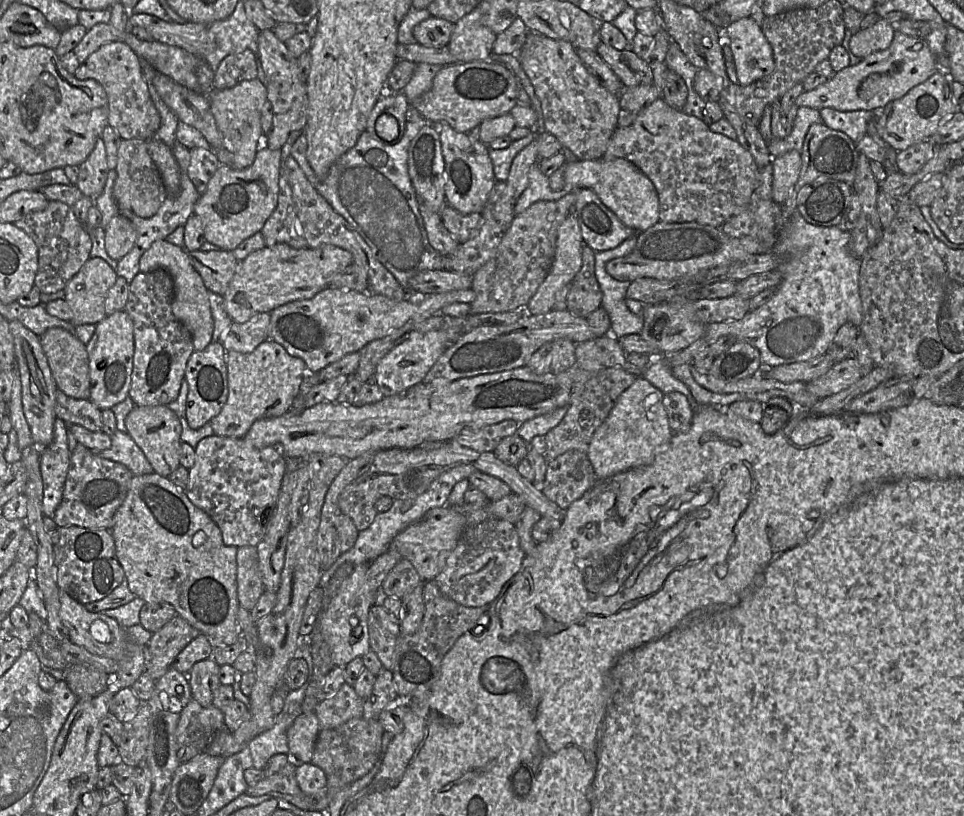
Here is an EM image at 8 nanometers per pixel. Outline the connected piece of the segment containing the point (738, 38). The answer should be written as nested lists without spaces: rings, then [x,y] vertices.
[[[750,17],[718,28],[729,39],[729,46],[741,85],[749,85],[771,74],[775,68],[773,50],[761,27]]]

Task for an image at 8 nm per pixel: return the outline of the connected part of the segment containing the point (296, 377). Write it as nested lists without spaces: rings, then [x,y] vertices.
[[[269,338],[247,354],[227,351],[226,365],[228,397],[210,424],[215,435],[232,438],[243,438],[258,419],[279,417],[287,413],[308,373],[301,358],[291,356],[282,345]]]

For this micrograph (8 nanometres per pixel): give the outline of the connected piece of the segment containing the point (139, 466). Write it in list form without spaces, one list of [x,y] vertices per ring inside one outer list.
[[[115,431],[111,437],[110,448],[96,452],[106,458],[126,466],[133,475],[145,475],[154,472],[144,452],[137,446],[127,432]]]

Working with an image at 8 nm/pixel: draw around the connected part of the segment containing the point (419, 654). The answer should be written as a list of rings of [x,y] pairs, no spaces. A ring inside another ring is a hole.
[[[434,581],[424,583],[425,612],[419,629],[414,634],[404,634],[398,638],[392,667],[393,679],[400,700],[408,699],[415,693],[424,693],[440,677],[442,660],[446,653],[464,633],[484,634],[490,618],[489,604],[481,607],[466,607],[444,596]],[[484,624],[484,627],[478,626]]]

